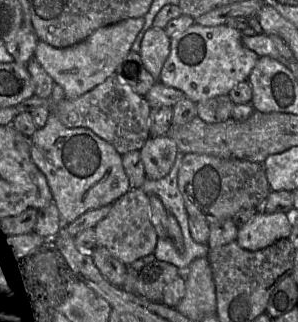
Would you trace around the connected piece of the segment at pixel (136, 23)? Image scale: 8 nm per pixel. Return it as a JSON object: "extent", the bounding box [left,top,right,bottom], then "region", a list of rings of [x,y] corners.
{"extent":[34,17,144,99],"region":[[[143,17],[128,18],[100,27],[85,40],[66,48],[56,48],[39,41],[34,57],[55,84],[63,88],[65,99],[75,99],[115,75],[116,69],[131,51],[132,44],[144,24]]]}

